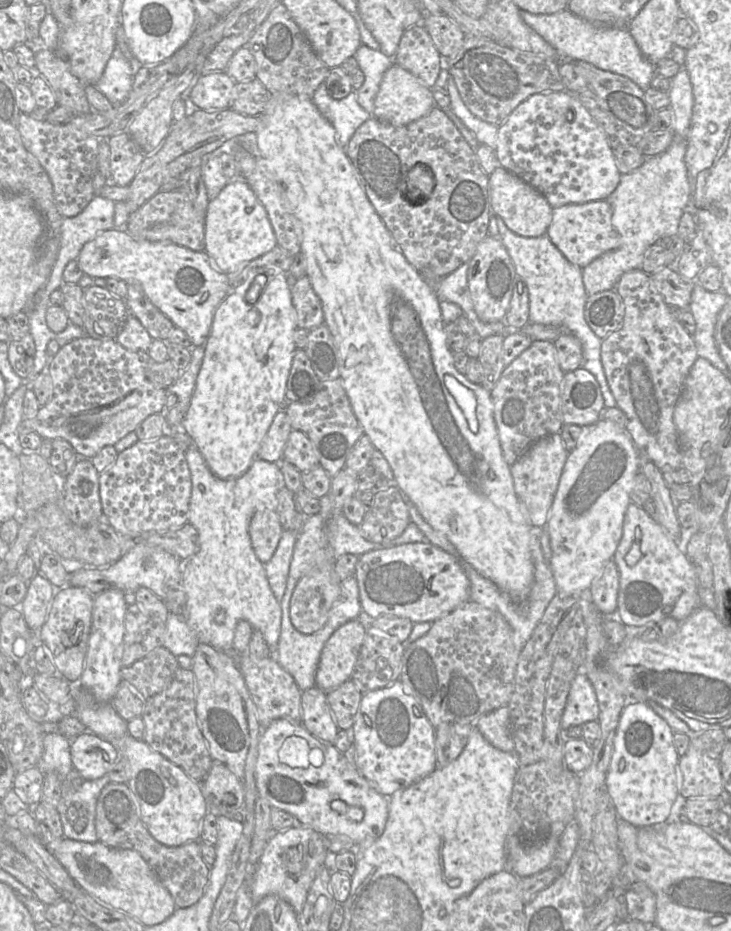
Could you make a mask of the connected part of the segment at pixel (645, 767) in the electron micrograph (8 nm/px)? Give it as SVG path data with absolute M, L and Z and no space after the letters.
M647 703L626 705L621 713L605 786L618 816L634 826L667 821L679 795L680 756L673 745L673 733Z

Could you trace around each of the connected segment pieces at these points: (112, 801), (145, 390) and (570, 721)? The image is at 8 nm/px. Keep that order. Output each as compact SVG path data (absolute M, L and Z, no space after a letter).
M110 783L102 789L96 804L95 829L99 842L116 849L137 851L169 891L177 908L195 904L204 894L210 867L202 859L201 841L177 847L156 841L142 822L137 799L126 784Z
M115 338L73 339L57 351L49 365L53 383L53 396L41 406L33 418L23 418L19 432L35 431L42 438L60 437L67 440L78 454L91 458L101 448L114 445L133 431L151 414L159 413L166 403L166 389L156 388L145 377L145 368L152 360L145 351L132 351L119 344Z
M578 674L571 683L561 718L561 727L582 726L597 721L599 706L595 689L585 674Z

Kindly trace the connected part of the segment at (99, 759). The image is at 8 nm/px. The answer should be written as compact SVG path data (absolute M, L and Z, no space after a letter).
M83 733L69 742L72 764L84 780L106 776L120 760L114 746L93 733Z

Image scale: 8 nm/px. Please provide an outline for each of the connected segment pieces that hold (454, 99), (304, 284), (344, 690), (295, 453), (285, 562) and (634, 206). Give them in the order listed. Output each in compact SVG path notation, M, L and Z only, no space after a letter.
M449 76L445 89L449 94L451 111L474 134L479 144L495 149L498 126L480 120L467 109L460 98L453 77Z
M306 275L291 287L291 297L297 328L312 329L324 323L322 302Z
M351 679L326 692L328 705L340 730L351 731L362 695Z
M293 429L284 446L282 460L294 465L301 472L320 467L314 447L305 433Z
M283 530L273 556L265 563L269 585L279 603L286 589L291 558L298 534L296 531Z
M682 67L672 78L669 96L673 141L665 151L646 156L641 166L629 173L621 174L619 184L606 198L612 208L612 224L621 236L621 244L604 252L582 268L582 279L588 296L614 289L623 273L641 269L645 250L658 239L677 234L681 215L691 204L691 187L685 154L694 95L686 68Z

